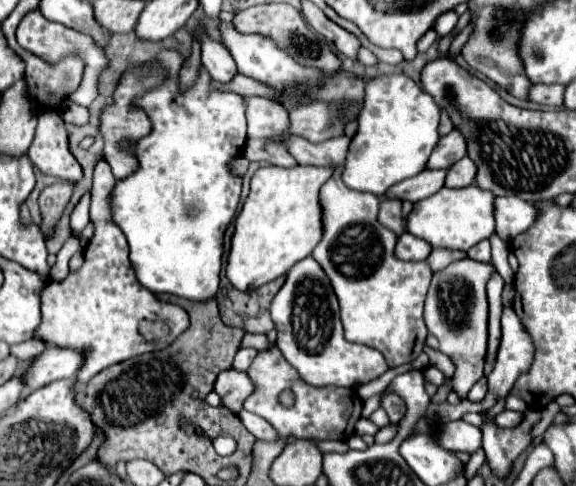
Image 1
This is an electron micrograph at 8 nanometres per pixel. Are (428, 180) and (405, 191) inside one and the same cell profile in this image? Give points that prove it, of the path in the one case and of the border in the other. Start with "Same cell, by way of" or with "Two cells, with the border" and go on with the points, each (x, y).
Same cell, by way of (415, 183)

